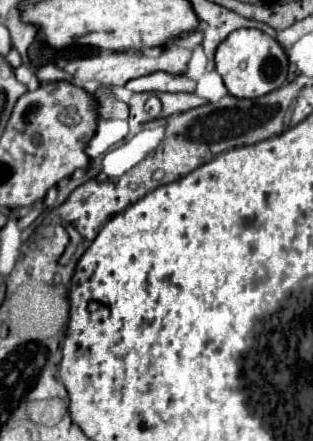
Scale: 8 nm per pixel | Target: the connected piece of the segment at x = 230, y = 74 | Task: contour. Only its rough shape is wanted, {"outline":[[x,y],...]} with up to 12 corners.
{"outline":[[236,29],[216,71],[238,99],[286,83],[288,57],[260,29]]}

